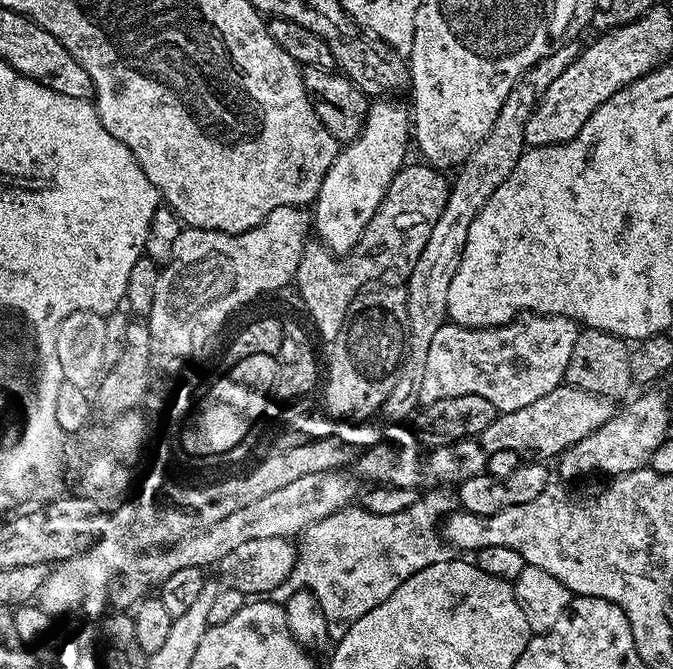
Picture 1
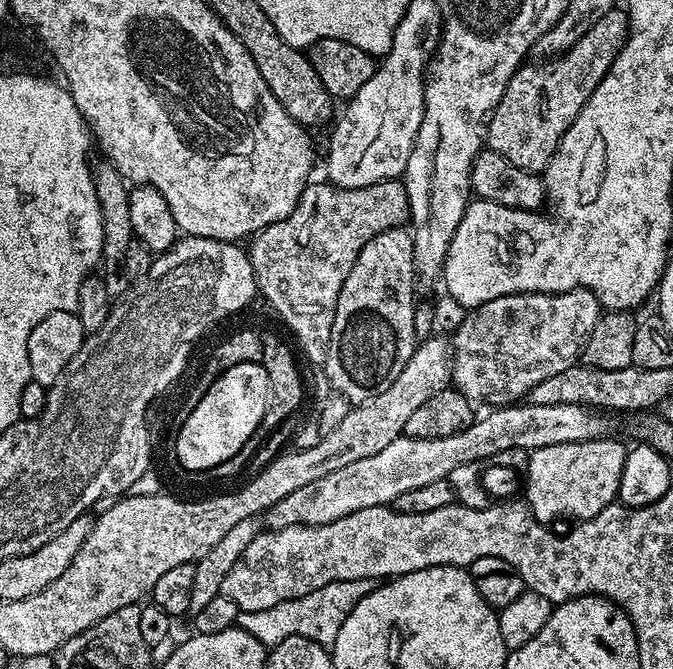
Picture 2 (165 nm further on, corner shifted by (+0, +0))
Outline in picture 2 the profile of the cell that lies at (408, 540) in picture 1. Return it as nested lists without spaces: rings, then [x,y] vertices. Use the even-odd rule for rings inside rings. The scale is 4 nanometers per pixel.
[[[371,580],[330,582],[318,590],[310,590],[310,594],[302,594],[302,598],[287,600],[270,610],[241,612],[238,624],[250,634],[254,634],[254,638],[263,640],[272,646],[291,636],[310,638],[314,642],[330,646],[338,638],[338,630],[342,630],[342,622],[346,622],[350,610],[354,610],[357,602],[366,593],[371,592],[373,587]]]

